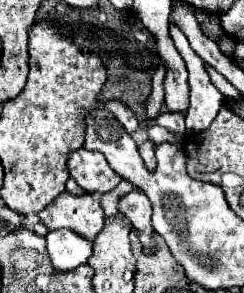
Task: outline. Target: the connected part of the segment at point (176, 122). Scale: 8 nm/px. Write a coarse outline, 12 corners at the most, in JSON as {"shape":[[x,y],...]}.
{"shape":[[161,113],[155,123],[173,133],[185,133],[183,113]]}

